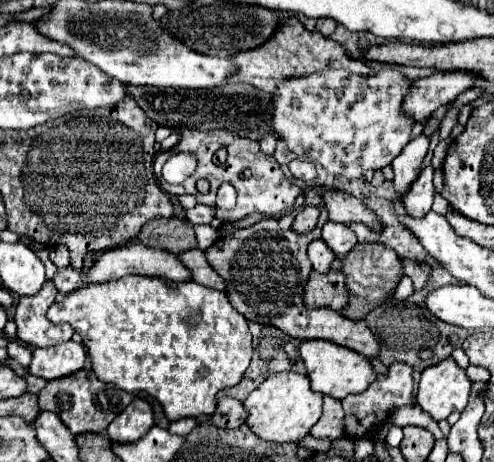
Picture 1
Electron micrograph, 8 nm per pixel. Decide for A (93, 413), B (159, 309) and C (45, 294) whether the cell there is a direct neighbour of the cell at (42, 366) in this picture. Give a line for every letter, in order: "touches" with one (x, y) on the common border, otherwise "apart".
A: touches (65, 376)
B: touches (85, 348)
C: touches (52, 345)

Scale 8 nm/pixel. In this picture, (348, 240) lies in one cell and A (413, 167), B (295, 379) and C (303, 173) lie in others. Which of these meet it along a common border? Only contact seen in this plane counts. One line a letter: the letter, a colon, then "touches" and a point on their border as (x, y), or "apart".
A: apart
B: apart
C: apart

